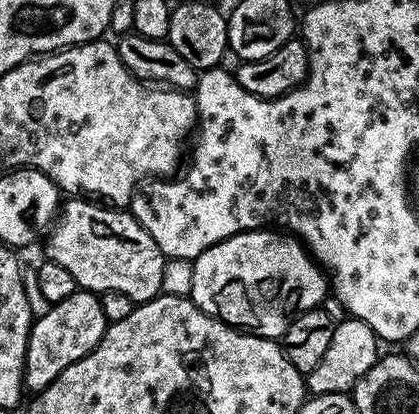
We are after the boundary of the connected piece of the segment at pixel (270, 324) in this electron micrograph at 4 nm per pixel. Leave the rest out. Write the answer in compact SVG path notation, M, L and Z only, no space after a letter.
M279 229L242 231L240 235L234 235L205 249L205 253L193 260L191 267L191 302L215 319L220 319L240 331L260 335L262 339L282 340L297 316L303 315L306 311L316 310L322 304L319 302L329 295L328 276L315 262L311 252L296 236Z

